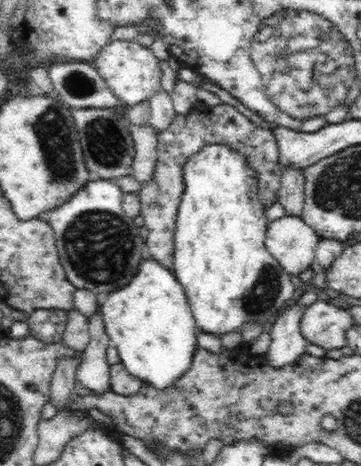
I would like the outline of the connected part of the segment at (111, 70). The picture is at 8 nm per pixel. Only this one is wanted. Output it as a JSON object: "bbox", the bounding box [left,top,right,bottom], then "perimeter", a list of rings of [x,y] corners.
{"bbox":[90,39,161,106],"perimeter":[[[132,39],[109,40],[105,46],[100,47],[90,63],[125,106],[134,106],[149,100],[161,88],[159,61],[149,47],[141,46]]]}

